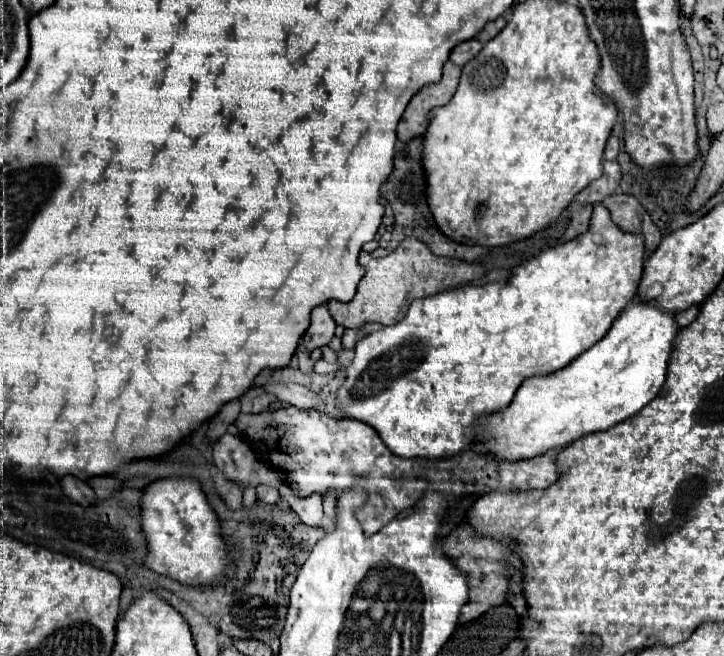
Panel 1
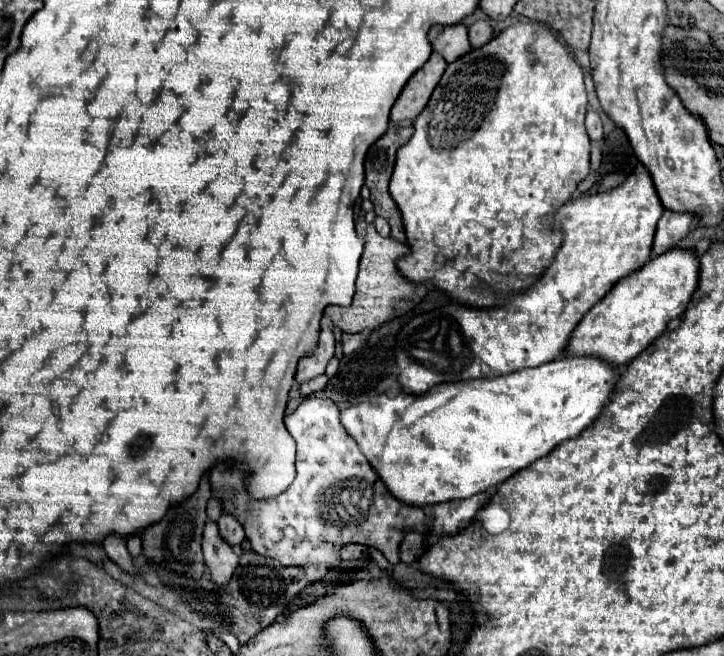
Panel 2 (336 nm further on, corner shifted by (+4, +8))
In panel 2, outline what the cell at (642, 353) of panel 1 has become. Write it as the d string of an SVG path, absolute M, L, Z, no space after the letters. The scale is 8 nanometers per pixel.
M562 356L538 368L522 368L522 372L496 376L494 380L466 380L460 386L440 384L422 396L398 394L388 398L380 394L372 400L372 424L368 416L370 402L342 408L340 420L398 500L416 506L438 504L486 492L546 456L564 440L576 438L602 414L608 400L612 400L618 376L620 370L602 358Z

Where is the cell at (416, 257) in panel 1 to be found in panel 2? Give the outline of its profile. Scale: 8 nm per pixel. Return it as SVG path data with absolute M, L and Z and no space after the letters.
M372 224L366 228L366 244L364 254L360 258L360 272L356 278L356 294L348 308L328 306L326 316L332 320L336 328L342 332L360 332L364 328L378 328L388 320L394 320L398 316L404 316L408 310L412 310L424 296L426 296L426 284L422 282L410 282L404 278L396 266L398 258L410 254L410 246L396 242L394 238L382 238Z

